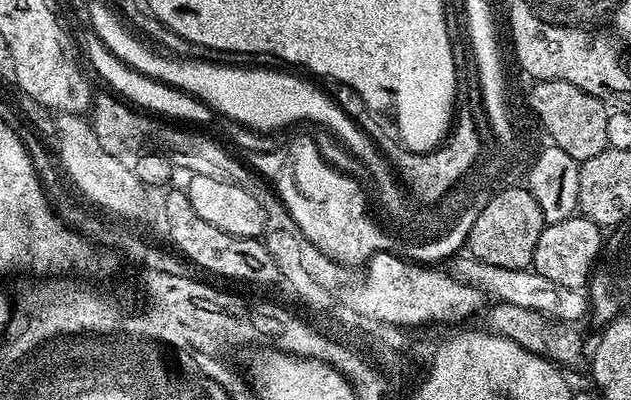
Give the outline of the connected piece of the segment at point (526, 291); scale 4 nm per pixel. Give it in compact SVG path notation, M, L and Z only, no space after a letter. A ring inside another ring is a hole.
M469 256L455 257L453 262L452 273L455 278L459 278L461 282L466 282L470 286L477 287L487 295L493 296L495 294L495 299L507 304L516 304L520 308L532 308L557 321L571 324L581 323L581 318L585 319L591 313L590 299L585 289L555 284L552 280L548 280L548 276L538 273L533 268L505 270L504 268L496 268L492 264L484 264L478 258Z

